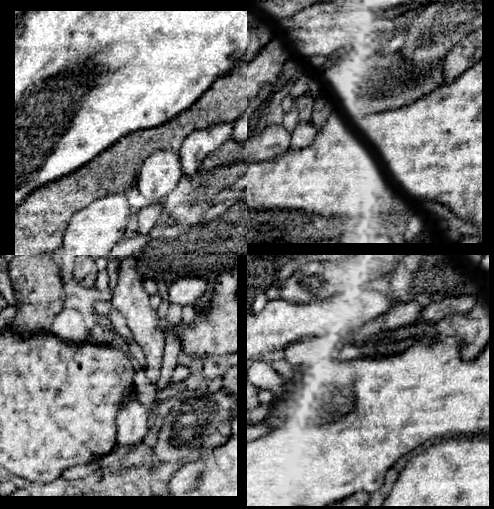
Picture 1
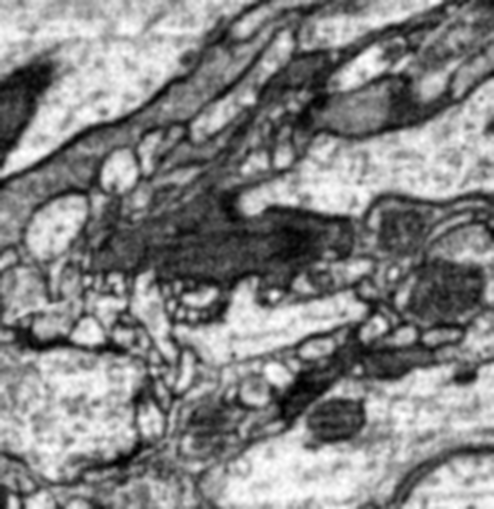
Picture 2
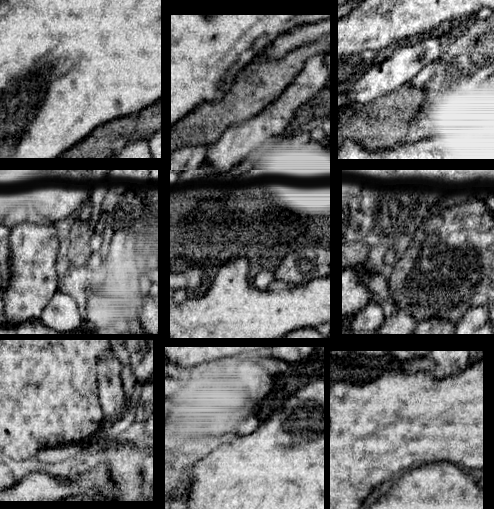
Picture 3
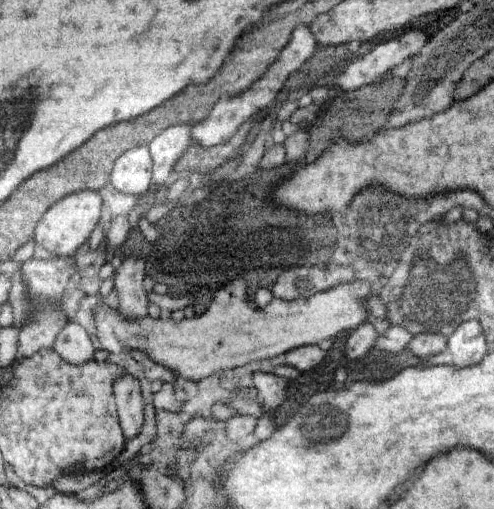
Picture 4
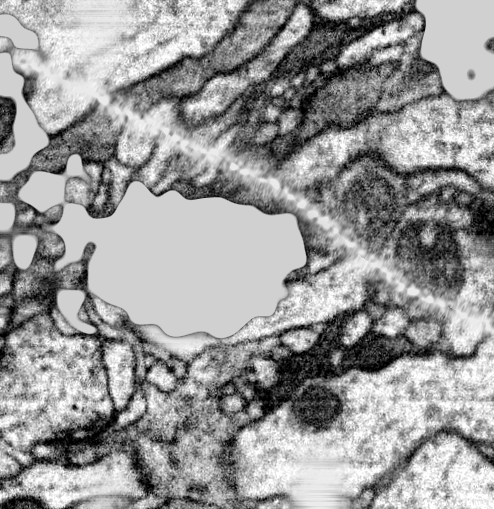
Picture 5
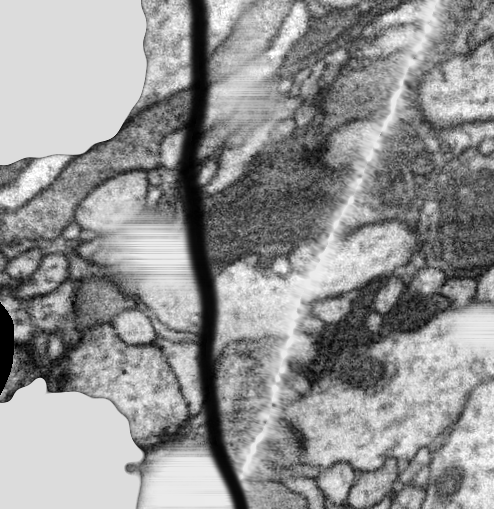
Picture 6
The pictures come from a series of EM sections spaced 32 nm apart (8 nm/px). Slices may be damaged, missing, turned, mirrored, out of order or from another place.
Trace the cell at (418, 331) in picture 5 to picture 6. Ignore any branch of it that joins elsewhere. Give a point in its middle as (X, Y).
(460, 292)

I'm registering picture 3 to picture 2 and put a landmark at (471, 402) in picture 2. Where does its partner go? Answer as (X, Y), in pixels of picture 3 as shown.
(435, 417)

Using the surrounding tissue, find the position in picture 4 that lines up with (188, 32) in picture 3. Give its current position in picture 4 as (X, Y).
(173, 13)

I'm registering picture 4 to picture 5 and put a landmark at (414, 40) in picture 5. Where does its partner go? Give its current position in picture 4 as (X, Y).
(416, 58)

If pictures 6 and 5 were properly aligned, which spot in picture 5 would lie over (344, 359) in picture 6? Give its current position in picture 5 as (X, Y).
(304, 391)

